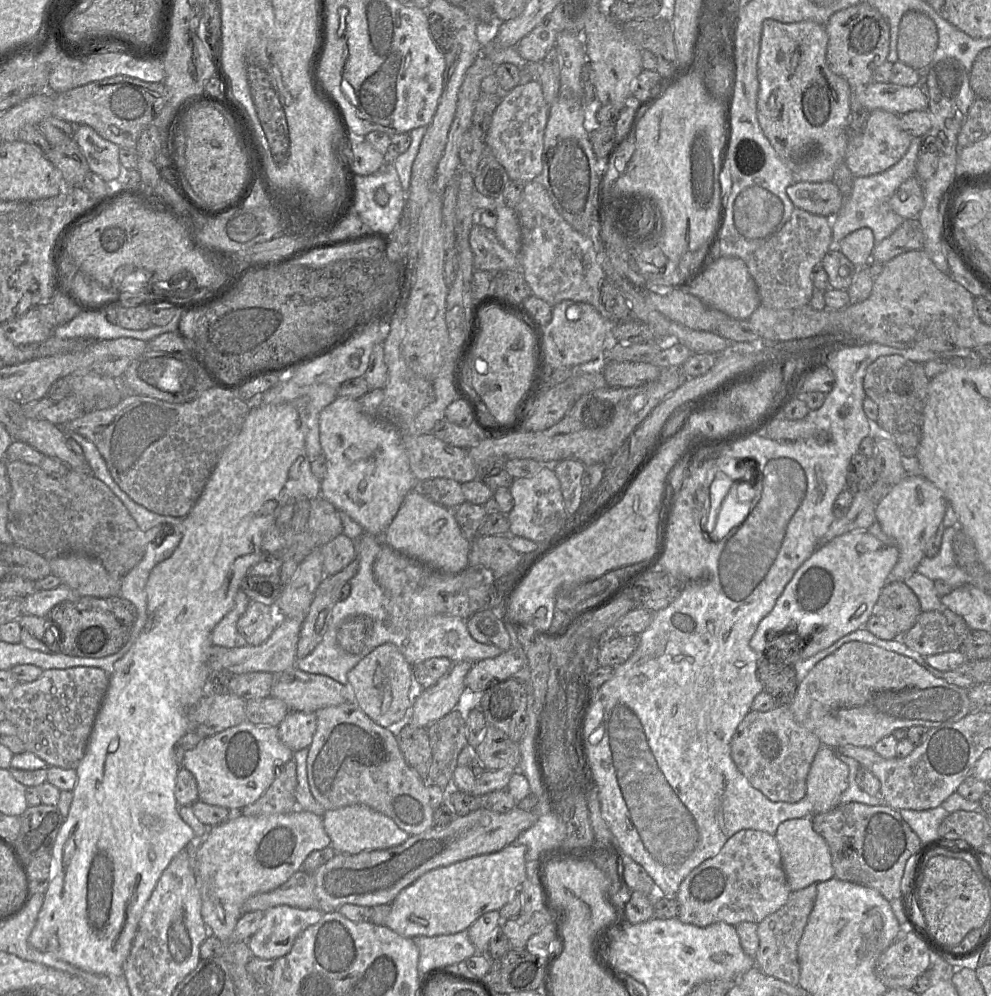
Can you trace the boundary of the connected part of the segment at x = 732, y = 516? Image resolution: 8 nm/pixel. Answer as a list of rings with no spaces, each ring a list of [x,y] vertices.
[[[741,479],[734,480],[730,491],[721,502],[715,527],[709,533],[713,541],[719,541],[724,538],[732,528],[738,526],[744,520],[742,511],[745,509],[746,502],[740,502],[737,499],[737,485],[740,482],[742,482]]]

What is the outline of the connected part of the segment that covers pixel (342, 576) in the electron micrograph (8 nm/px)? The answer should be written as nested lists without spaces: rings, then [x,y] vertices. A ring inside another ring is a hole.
[[[355,551],[355,559],[345,569],[335,575],[324,576],[300,630],[297,660],[310,654],[322,641],[332,620],[333,607],[338,601],[337,593],[343,584],[354,577],[358,566],[358,552]]]

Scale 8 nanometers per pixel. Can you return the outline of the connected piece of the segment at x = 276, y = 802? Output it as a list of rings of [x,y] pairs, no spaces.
[[[293,758],[276,769],[274,781],[255,802],[241,809],[229,809],[228,820],[240,815],[262,816],[301,811],[295,797],[296,787],[296,762]]]

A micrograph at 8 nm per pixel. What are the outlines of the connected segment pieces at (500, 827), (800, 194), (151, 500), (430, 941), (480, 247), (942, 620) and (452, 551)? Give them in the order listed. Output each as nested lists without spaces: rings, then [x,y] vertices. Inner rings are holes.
[[[483,807],[458,816],[446,827],[432,827],[410,836],[404,843],[358,854],[336,853],[311,875],[315,883],[317,908],[323,913],[337,911],[343,904],[373,907],[390,904],[399,892],[424,873],[474,856],[500,851],[535,824],[538,816],[517,807],[507,813]]]
[[[796,181],[786,188],[786,194],[795,208],[828,218],[833,218],[843,204],[841,193],[833,181]]]
[[[218,387],[209,388],[196,399],[186,403],[170,403],[145,395],[132,394],[128,390],[125,390],[125,396],[118,405],[84,414],[60,427],[63,431],[80,434],[97,447],[114,481],[134,502],[160,515],[184,518],[199,499],[225,448],[238,435],[249,412],[250,406],[240,399],[236,392]]]
[[[467,930],[449,935],[416,936],[412,940],[419,950],[419,976],[432,967],[454,965],[477,954]]]
[[[477,220],[470,230],[469,244],[476,271],[513,270],[522,273],[520,252],[514,254],[507,250],[498,240],[494,230],[482,226]]]
[[[922,611],[915,624],[900,639],[921,656],[958,650],[962,643],[942,611]]]
[[[418,488],[410,491],[405,497],[381,541],[383,545],[388,545],[405,556],[411,556],[439,572],[457,574],[465,570],[469,564],[471,542],[464,535],[454,511],[435,503]]]

